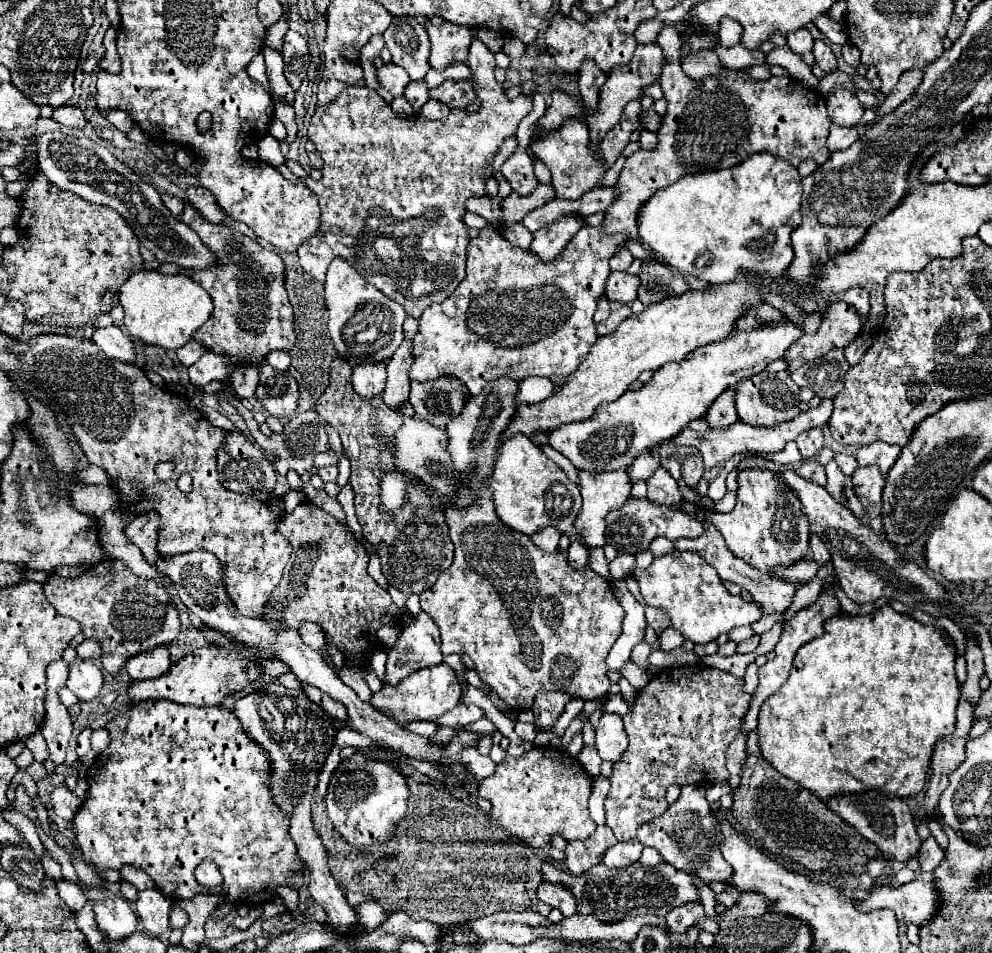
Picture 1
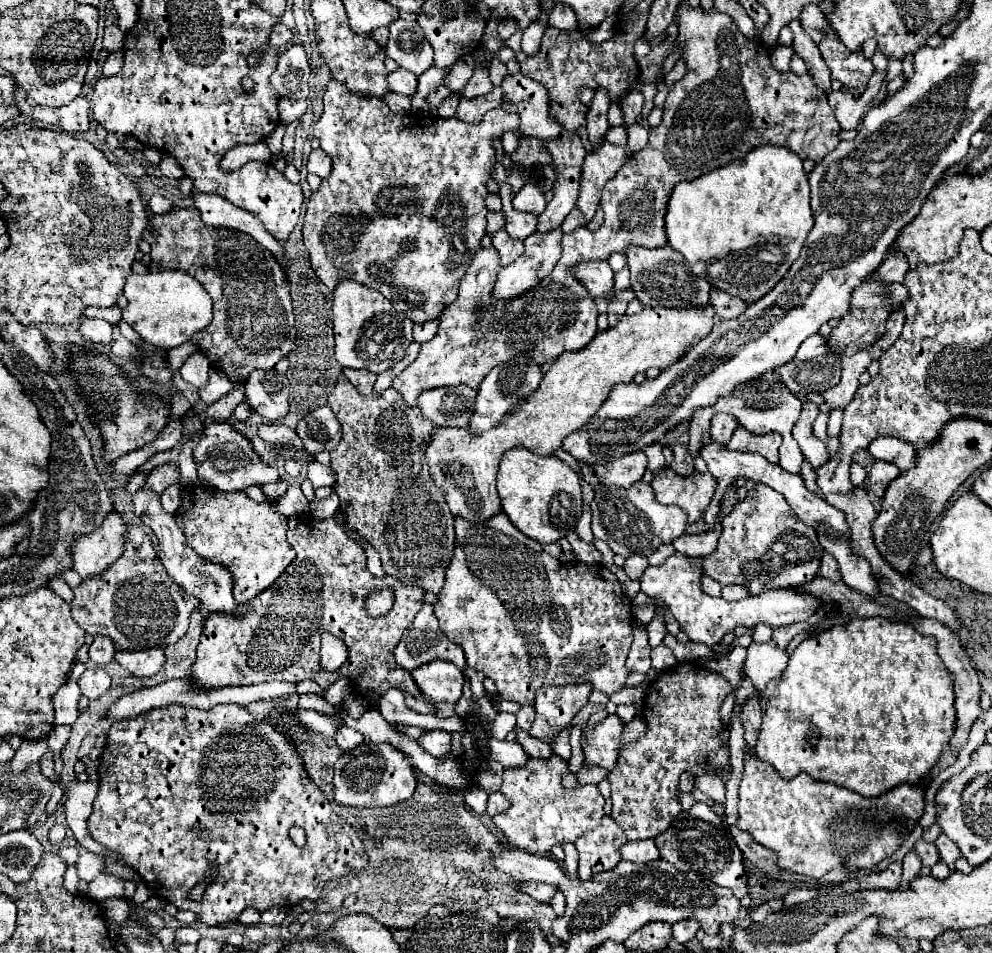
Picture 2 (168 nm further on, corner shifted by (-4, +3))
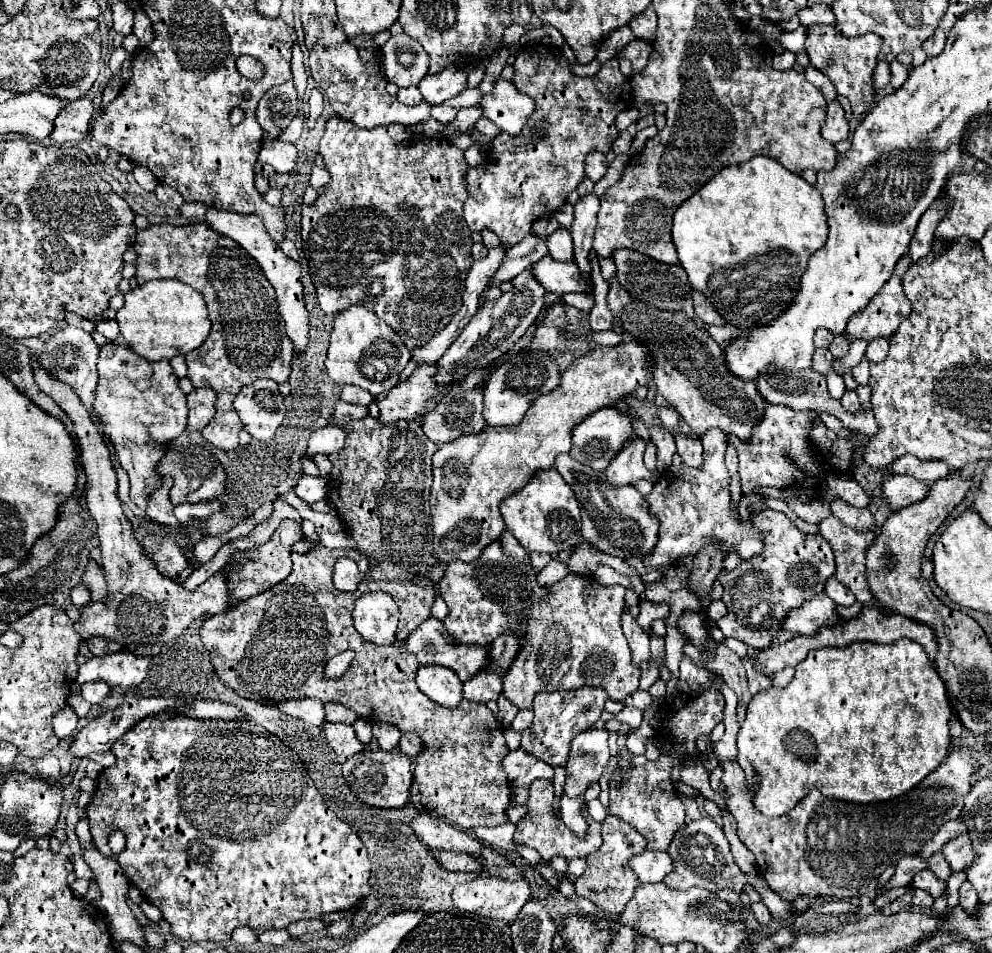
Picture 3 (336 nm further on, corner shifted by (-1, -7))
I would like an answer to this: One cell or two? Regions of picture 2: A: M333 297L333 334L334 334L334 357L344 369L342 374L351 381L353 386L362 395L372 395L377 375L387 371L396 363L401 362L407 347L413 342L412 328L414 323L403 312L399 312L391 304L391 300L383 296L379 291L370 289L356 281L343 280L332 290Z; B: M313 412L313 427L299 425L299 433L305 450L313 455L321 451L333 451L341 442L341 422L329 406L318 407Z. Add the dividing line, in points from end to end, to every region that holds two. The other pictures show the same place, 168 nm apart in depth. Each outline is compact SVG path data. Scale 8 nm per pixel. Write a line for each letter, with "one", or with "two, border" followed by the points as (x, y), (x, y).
A: two, border (344, 368), (366, 368), (376, 375)
B: one

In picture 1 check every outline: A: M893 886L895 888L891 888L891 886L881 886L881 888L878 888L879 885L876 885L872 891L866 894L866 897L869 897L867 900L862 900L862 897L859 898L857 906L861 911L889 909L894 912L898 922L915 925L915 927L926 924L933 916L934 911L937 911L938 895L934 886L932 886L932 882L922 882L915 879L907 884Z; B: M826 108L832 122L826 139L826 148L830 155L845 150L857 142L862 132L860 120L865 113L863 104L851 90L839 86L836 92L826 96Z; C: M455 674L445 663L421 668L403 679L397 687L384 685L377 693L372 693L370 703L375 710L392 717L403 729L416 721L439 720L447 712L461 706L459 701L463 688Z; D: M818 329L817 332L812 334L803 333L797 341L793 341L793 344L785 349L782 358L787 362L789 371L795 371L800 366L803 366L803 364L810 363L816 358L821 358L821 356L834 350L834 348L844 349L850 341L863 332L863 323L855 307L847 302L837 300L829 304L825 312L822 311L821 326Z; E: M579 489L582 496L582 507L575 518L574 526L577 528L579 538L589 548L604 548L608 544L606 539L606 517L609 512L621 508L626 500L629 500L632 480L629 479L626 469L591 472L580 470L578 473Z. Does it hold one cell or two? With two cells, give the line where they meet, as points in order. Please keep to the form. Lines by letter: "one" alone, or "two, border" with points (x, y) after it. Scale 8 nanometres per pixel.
A: one
B: two, border (832, 123), (843, 126), (858, 126)
C: one
D: one
E: one

